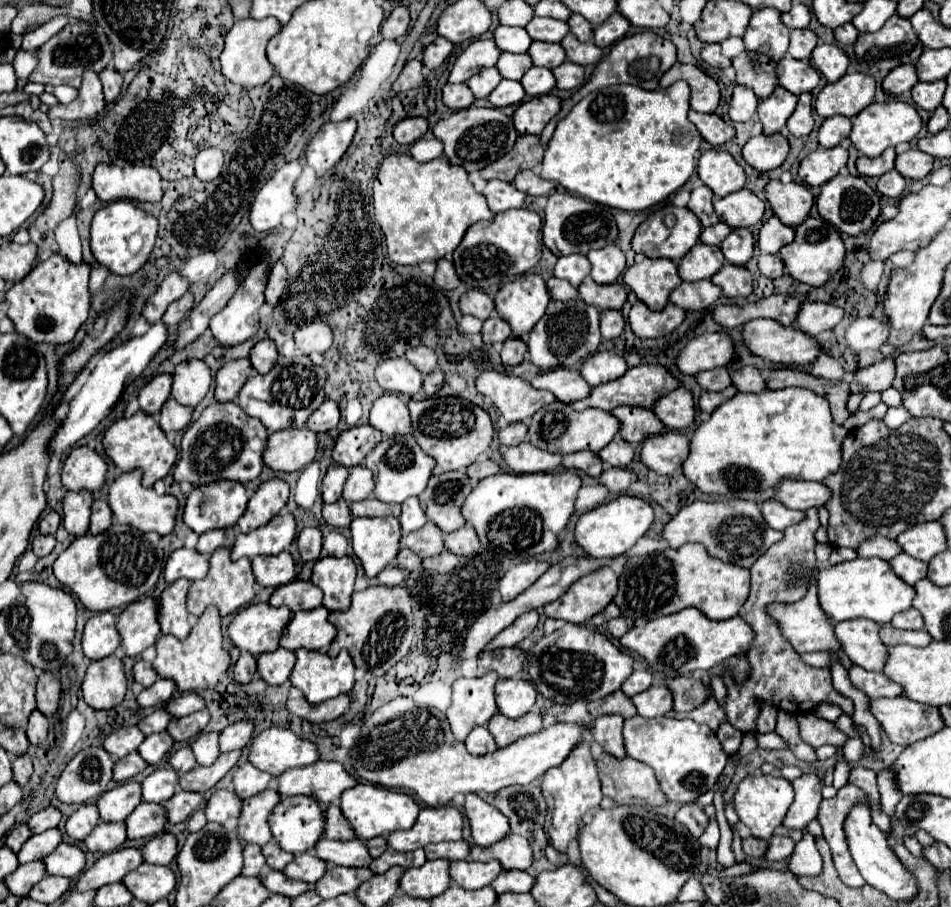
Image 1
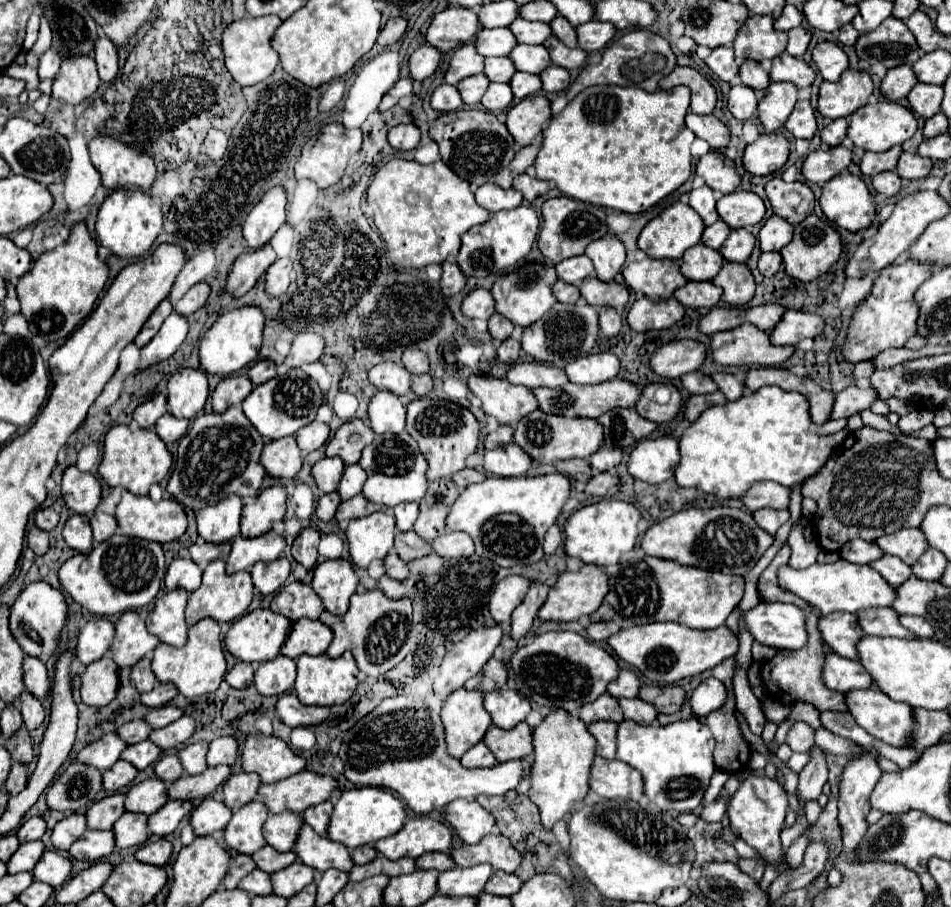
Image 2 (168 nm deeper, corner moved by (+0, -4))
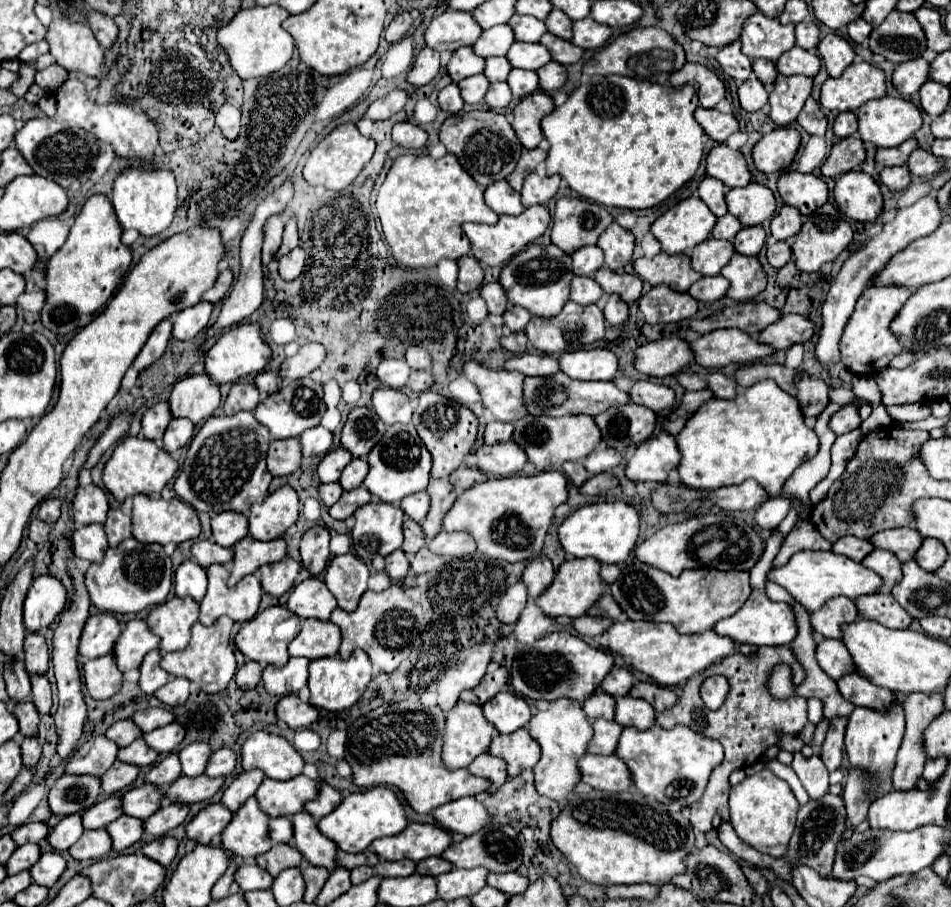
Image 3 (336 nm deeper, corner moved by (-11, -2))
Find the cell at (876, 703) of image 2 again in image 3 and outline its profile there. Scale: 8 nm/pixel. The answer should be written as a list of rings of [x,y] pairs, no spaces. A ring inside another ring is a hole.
[[[847,674],[837,682],[839,692],[845,700],[853,702],[855,706],[871,708],[871,710],[891,710],[895,694],[887,688],[873,686],[867,678],[861,678],[861,674]]]

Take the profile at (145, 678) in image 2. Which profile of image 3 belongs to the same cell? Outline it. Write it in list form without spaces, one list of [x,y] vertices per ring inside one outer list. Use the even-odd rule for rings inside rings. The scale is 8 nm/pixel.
[[[153,650],[145,656],[143,664],[141,664],[141,680],[139,680],[139,686],[145,694],[153,694],[157,692],[161,686],[167,684],[169,680],[169,674],[159,666],[159,650]]]

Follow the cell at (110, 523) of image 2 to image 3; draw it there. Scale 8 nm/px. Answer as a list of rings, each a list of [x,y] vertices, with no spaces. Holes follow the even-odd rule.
[[[119,508],[109,510],[107,522],[105,522],[105,532],[109,538],[109,546],[117,546],[121,540],[131,536],[131,518],[125,516]]]

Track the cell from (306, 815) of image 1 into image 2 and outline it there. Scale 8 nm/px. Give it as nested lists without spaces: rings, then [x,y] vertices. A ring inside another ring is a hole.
[[[294,812],[268,814],[264,822],[264,838],[278,852],[290,852],[298,838],[298,828],[302,826],[302,818]]]

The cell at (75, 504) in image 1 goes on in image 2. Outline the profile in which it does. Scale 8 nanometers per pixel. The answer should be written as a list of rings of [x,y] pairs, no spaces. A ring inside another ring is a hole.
[[[70,514],[64,526],[64,540],[74,552],[90,554],[94,548],[94,540],[92,540],[92,528],[90,528],[88,518]]]

